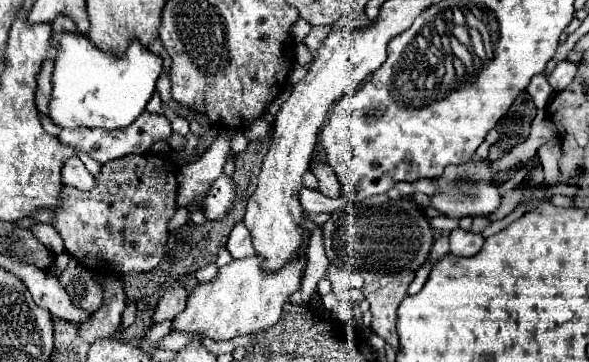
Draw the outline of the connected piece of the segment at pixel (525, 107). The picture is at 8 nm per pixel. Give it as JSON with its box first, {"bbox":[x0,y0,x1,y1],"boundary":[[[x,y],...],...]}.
{"bbox":[489,91,537,161],"boundary":[[[521,91],[517,95],[515,103],[509,107],[507,115],[495,127],[499,131],[499,139],[489,149],[489,159],[491,161],[503,157],[513,145],[519,145],[527,139],[535,113],[537,113],[537,107],[535,107],[531,95],[527,91]]]}

